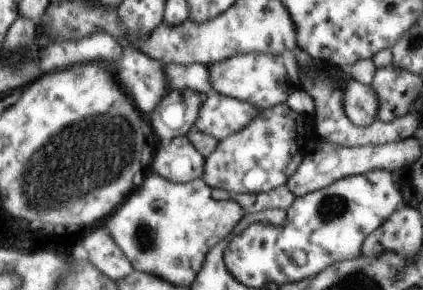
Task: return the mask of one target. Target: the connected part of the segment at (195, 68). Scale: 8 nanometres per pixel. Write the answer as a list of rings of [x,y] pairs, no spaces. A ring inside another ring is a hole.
[[[164,63],[162,70],[164,70],[166,82],[168,82],[168,86],[172,88],[172,91],[182,87],[206,93],[213,91],[209,70],[202,63],[194,63],[190,66]]]

